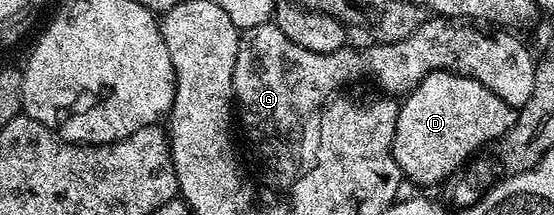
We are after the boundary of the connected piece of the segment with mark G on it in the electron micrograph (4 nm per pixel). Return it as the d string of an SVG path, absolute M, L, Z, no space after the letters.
M431 17L412 35L399 41L372 42L371 47L359 52L351 45L344 45L333 53L313 53L301 49L301 45L293 45L273 21L244 30L237 49L237 65L233 65L233 99L260 177L271 187L290 188L301 171L295 160L299 122L306 115L314 116L358 75L371 75L372 81L383 90L380 92L403 97L429 73L448 71L475 79L485 89L497 93L505 105L523 107L533 97L537 59L515 35L518 34L507 29L484 29L467 21Z

